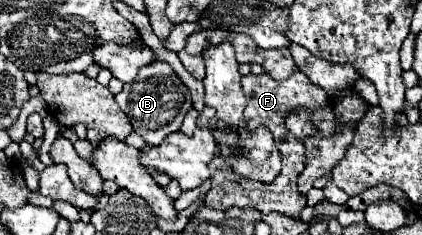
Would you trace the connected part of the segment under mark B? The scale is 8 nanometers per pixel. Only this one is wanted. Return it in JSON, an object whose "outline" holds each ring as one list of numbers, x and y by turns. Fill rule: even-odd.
{"outline":[[153,61,139,69,135,81,127,83,121,93,115,95,121,111,129,117,133,131,145,139,149,145,159,145,167,135,181,129,183,117,191,109,191,93,179,79,179,75,165,61]]}

